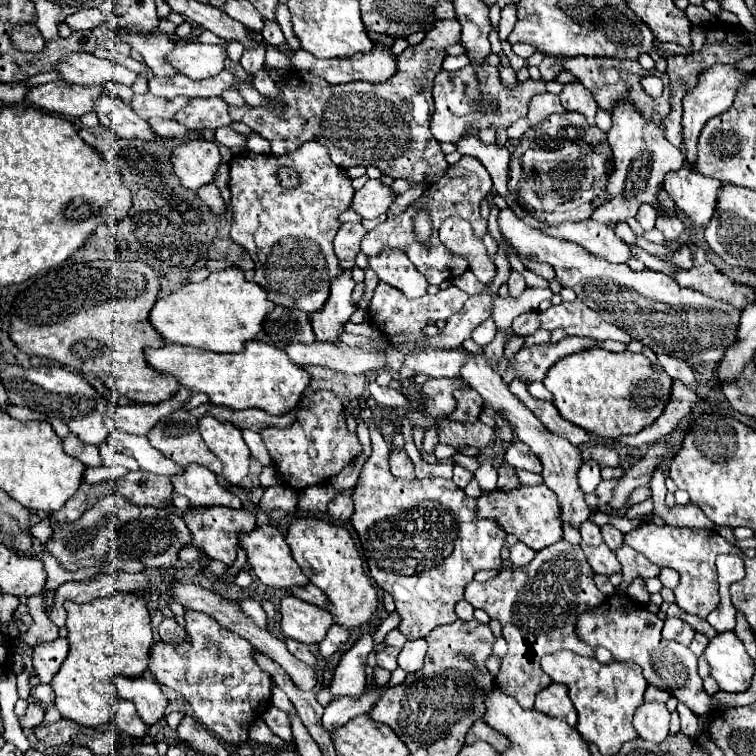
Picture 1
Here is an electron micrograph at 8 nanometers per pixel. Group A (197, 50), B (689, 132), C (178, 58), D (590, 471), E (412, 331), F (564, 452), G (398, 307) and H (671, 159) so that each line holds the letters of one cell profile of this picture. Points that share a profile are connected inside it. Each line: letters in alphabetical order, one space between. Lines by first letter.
A C
B
D
E G
F
H

